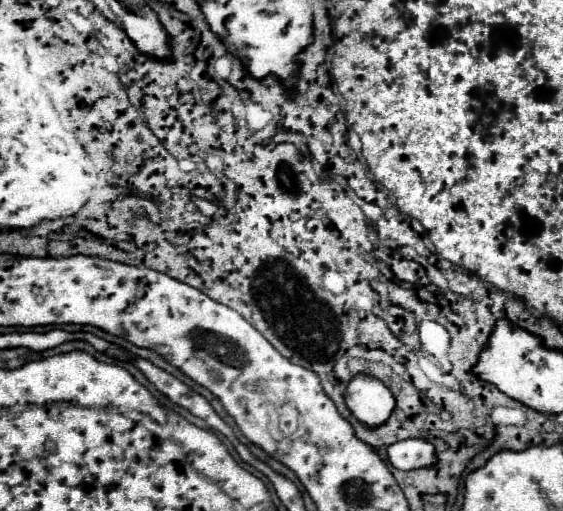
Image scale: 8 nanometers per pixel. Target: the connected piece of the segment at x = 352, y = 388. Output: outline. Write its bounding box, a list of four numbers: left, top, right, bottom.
[344,373,396,429]

